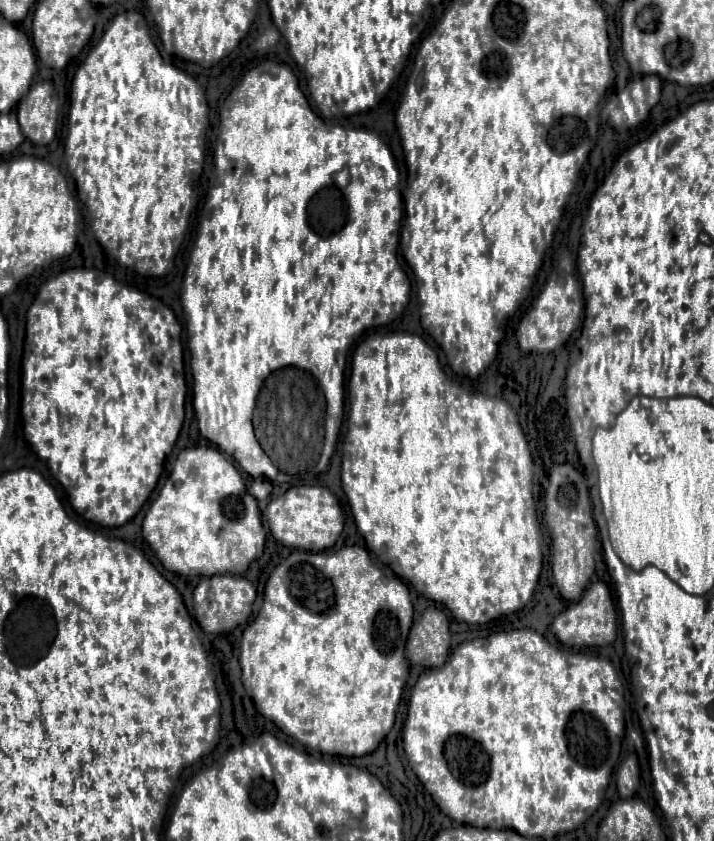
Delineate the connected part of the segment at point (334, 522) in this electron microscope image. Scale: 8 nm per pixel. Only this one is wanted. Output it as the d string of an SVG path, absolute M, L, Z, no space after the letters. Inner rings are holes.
M290 487L282 497L270 501L266 515L274 539L288 547L306 551L324 551L334 547L344 529L344 518L338 499L326 487Z

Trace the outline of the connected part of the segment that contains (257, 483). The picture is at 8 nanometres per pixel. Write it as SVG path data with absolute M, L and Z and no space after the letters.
M256 478L247 483L247 489L258 501L262 501L269 498L272 492L272 483L266 478Z

